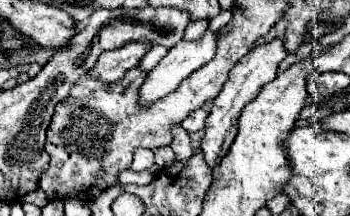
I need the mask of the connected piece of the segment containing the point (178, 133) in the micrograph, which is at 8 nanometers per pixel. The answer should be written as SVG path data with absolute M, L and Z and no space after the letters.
M176 124L176 126L172 126L172 144L170 144L170 148L174 150L174 154L176 154L176 160L184 160L184 158L190 158L192 156L192 146L190 146L190 138L188 138L188 132L180 126L180 124Z

